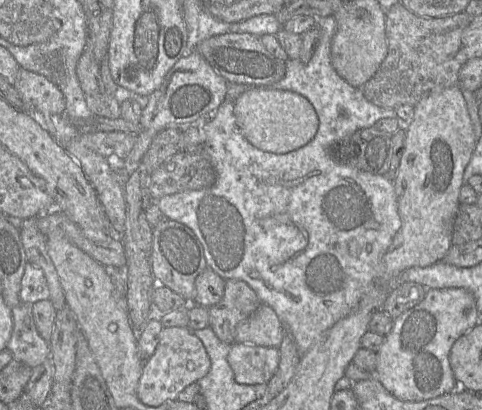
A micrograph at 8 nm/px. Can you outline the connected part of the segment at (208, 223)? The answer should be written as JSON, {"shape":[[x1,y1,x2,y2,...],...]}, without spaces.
{"shape":[[333,16,316,18,316,25,321,31,321,38,311,59,306,64,302,63,299,59,287,59,285,76,277,83,268,87,298,93,311,103,318,117,318,129,313,139,299,149,284,154,265,152,254,147,242,135,237,126,236,117,234,115,234,101,249,88,258,86,247,86,228,82,226,97,218,109,210,117,199,118,196,123,193,124,197,126,204,135,205,146,203,151,209,156,216,171,217,179,215,184,209,188,183,191,163,196,156,202,150,199,150,203,155,203,166,219,178,221,193,231,202,245,207,268,211,269,225,281,229,279,238,279,246,282,255,291,260,301,269,305,275,311,284,330,294,339,300,356,307,352,321,334,332,327,337,321,350,314,357,307,364,294,369,291,375,281,381,276,383,255,401,227,397,195,393,181,388,180,384,175,371,174,349,166,340,165,336,163,329,154,329,148,335,142,353,134,357,130,372,127,382,118,396,118,397,115,393,109,381,108,369,102,359,88,351,86,338,75,331,62,331,43,336,20]]}

